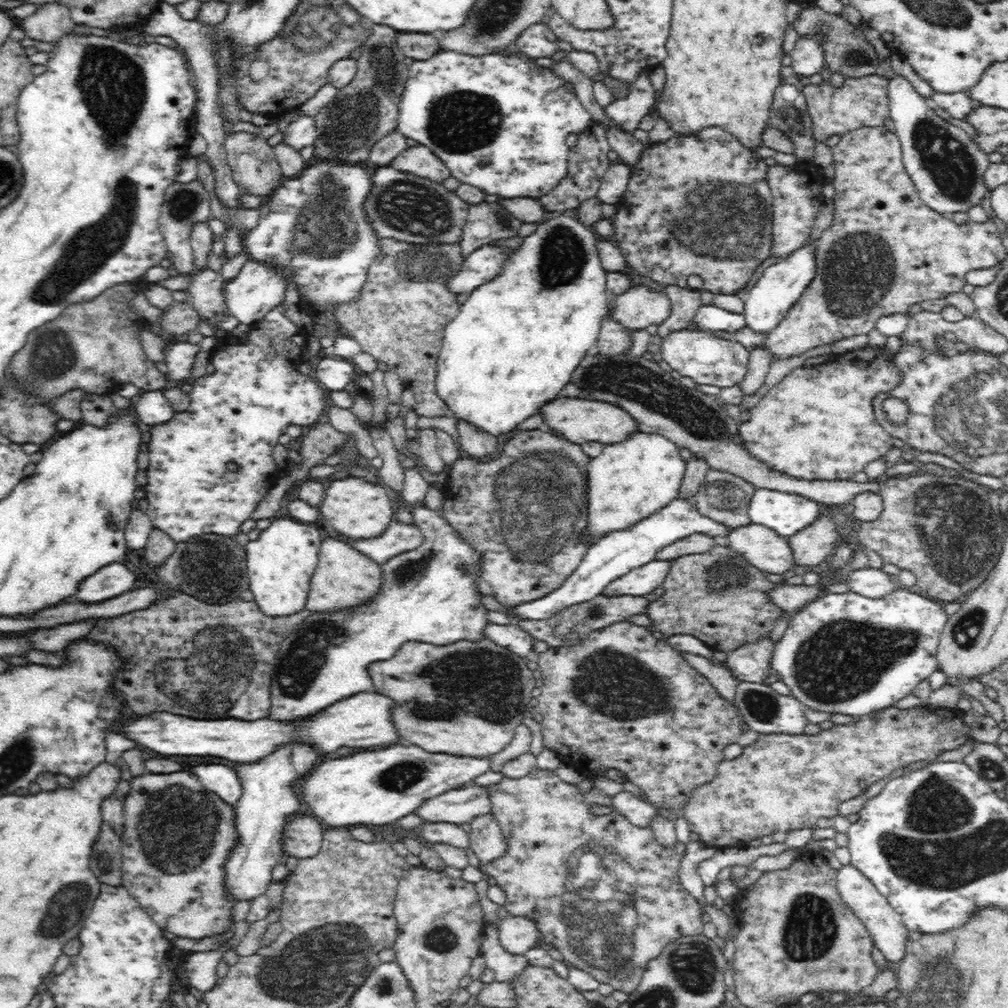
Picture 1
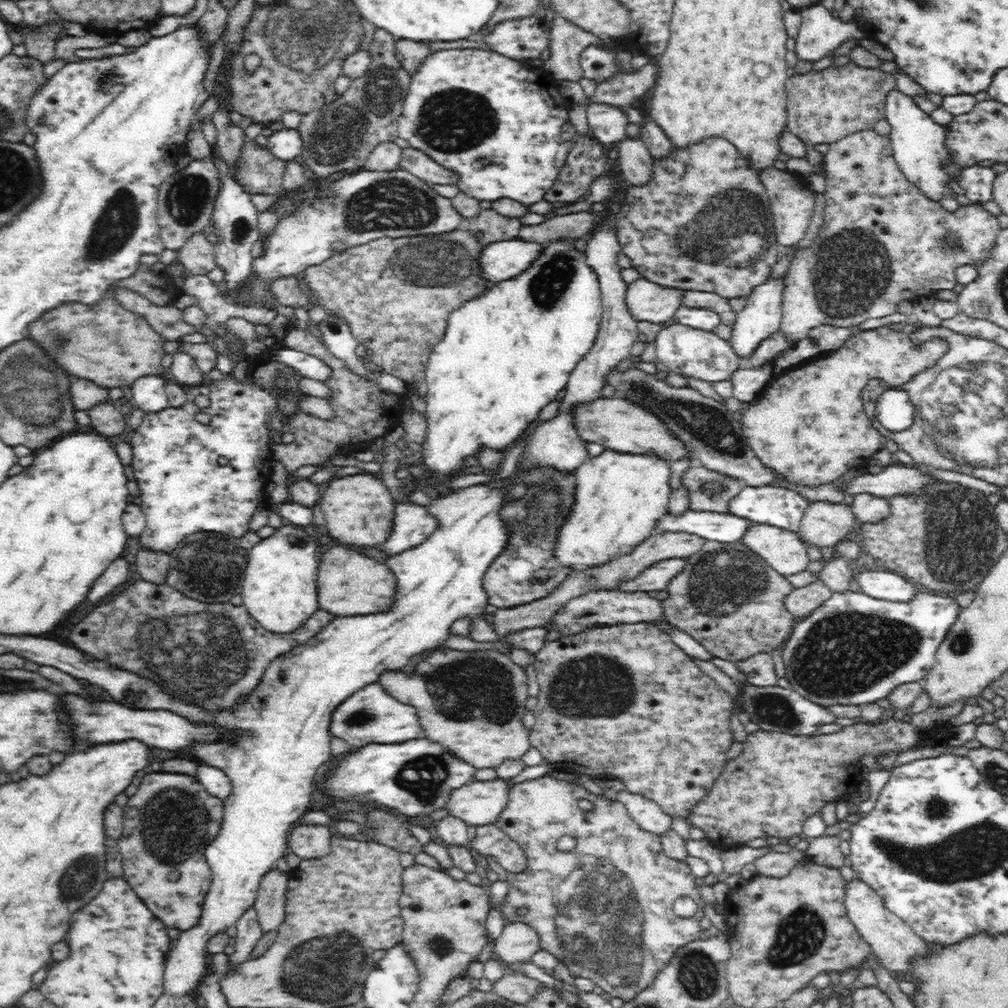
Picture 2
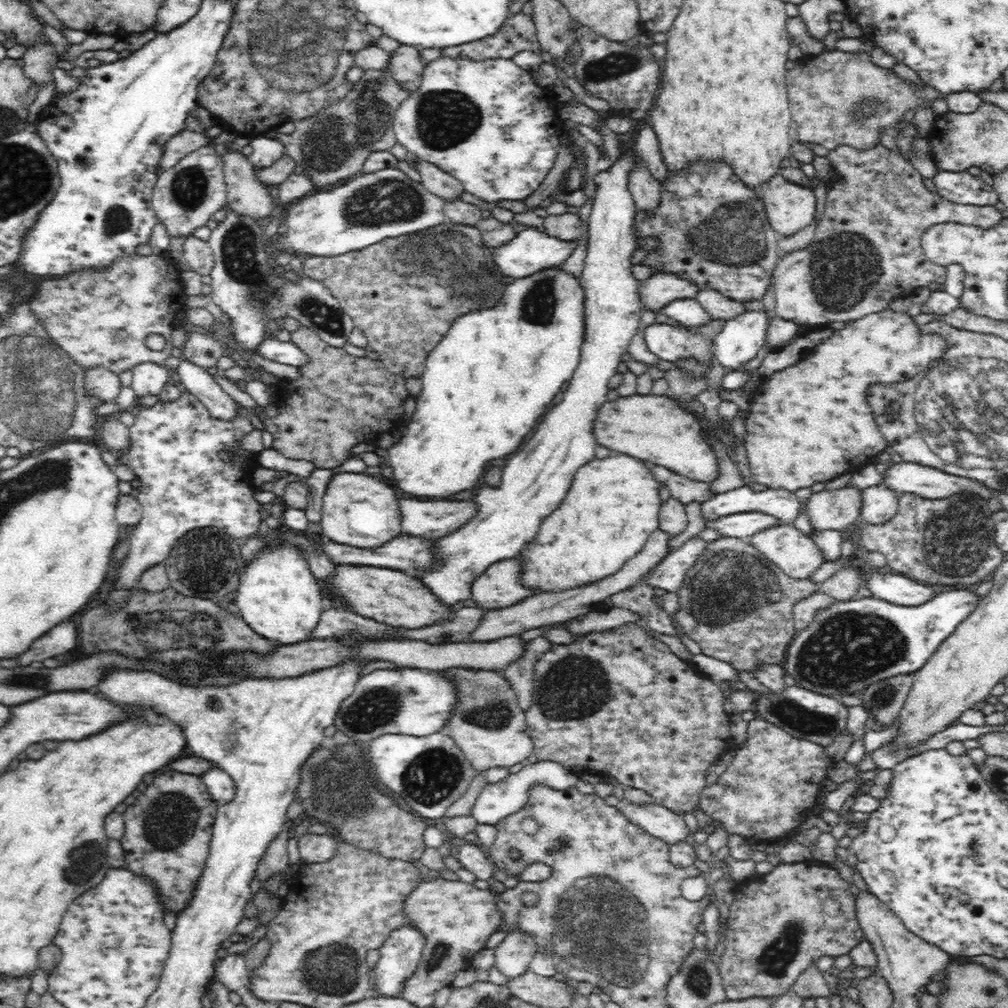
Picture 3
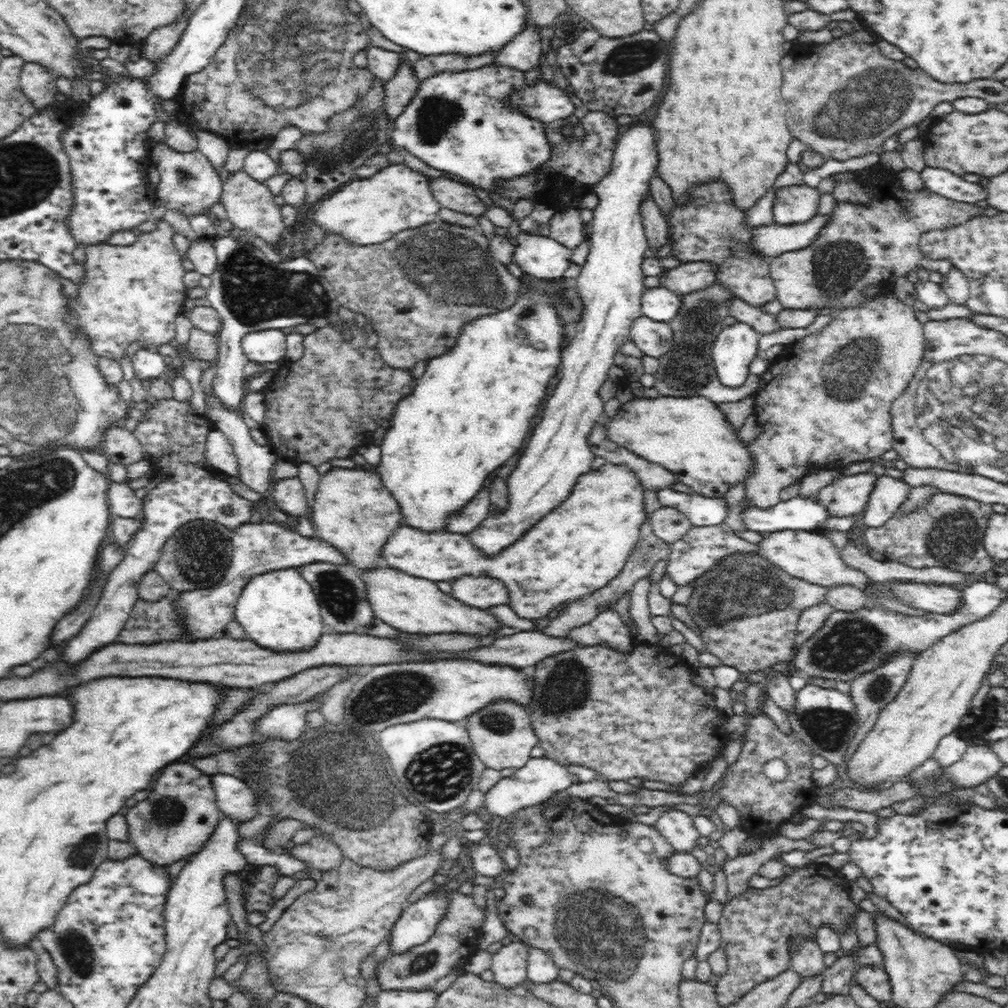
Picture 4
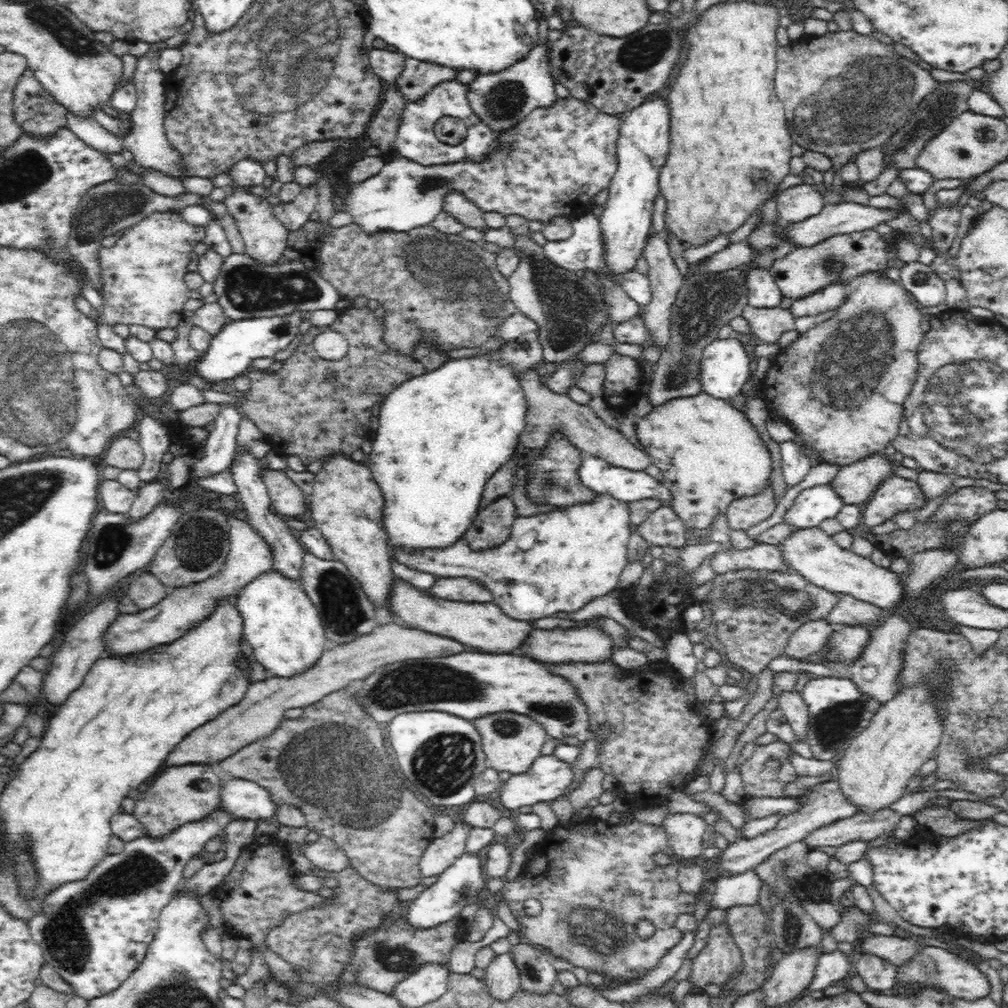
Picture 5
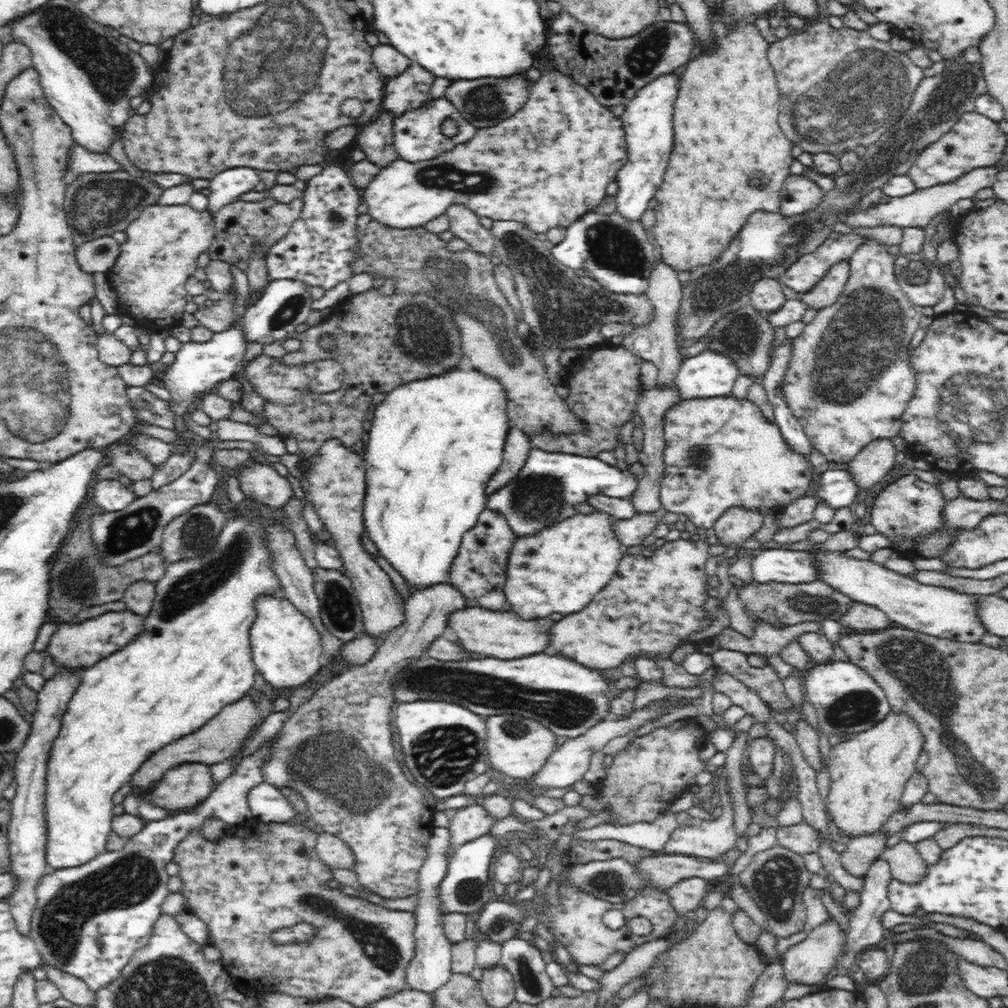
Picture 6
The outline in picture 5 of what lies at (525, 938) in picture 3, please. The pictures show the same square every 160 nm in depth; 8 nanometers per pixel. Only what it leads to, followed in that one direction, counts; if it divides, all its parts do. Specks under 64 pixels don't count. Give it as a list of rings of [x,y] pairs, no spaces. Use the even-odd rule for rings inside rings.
[[[509,952],[496,955],[484,972],[483,980],[492,998],[506,1002],[519,991],[520,975]]]

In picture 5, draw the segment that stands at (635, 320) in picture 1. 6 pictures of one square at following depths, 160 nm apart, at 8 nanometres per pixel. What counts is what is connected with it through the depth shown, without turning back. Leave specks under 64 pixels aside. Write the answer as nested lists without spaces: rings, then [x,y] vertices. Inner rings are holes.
[[[901,200],[899,202],[902,206],[896,208],[873,208],[872,206],[852,202],[826,204],[822,212],[819,212],[817,215],[801,222],[789,224],[786,239],[792,239],[794,244],[797,244],[799,248],[803,248],[814,246],[814,244],[818,244],[820,241],[837,235],[874,230],[877,226],[888,224],[890,220],[910,213],[907,204],[903,204]],[[746,241],[738,242],[728,245],[720,252],[714,253],[710,260],[700,265],[696,271],[700,274],[702,272],[724,272],[724,270],[736,268],[740,264],[746,264],[756,254],[758,254],[758,251],[750,247]]]

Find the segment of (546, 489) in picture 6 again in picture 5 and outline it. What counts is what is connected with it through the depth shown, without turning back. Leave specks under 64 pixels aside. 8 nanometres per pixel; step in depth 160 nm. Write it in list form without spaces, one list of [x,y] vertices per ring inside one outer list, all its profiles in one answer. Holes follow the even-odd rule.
[[[586,455],[578,473],[580,482],[595,494],[612,495],[620,502],[656,498],[666,507],[671,502],[671,491],[644,471],[620,468],[604,459]]]

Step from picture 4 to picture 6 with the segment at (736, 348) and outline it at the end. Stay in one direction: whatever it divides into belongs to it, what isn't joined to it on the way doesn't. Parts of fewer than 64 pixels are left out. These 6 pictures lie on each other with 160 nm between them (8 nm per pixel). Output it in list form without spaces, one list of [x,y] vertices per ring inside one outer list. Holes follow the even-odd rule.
[[[705,350],[683,361],[673,386],[680,401],[730,396],[738,375],[739,369],[728,354]]]

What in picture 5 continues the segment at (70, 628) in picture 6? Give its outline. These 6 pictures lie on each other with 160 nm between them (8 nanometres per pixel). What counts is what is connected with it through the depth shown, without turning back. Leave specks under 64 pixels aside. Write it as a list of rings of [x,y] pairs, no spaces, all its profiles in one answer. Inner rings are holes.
[[[229,519],[229,551],[223,568],[216,576],[186,587],[171,589],[166,598],[136,614],[119,614],[110,628],[106,630],[105,655],[114,653],[116,656],[140,655],[157,645],[178,641],[187,636],[199,621],[206,620],[214,612],[216,604],[230,600],[243,587],[261,574],[274,570],[274,551],[266,541],[246,521]]]

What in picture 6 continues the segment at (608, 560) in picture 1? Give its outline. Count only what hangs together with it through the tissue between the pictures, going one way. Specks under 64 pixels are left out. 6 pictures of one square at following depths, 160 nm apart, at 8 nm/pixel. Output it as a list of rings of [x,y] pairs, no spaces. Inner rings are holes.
[[[827,470],[817,476],[813,495],[838,510],[842,506],[854,507],[859,489],[853,475],[847,470]]]

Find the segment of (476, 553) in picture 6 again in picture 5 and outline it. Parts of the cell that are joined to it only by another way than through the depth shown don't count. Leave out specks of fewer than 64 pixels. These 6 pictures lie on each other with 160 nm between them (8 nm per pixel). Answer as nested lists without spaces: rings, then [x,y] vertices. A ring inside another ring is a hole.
[[[507,497],[481,509],[465,532],[468,545],[475,551],[485,551],[506,542],[517,519],[514,510],[514,503]]]

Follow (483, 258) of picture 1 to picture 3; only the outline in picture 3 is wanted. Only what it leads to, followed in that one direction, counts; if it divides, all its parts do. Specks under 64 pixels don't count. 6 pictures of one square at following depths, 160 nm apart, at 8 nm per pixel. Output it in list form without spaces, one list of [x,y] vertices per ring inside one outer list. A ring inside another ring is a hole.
[[[526,227],[513,240],[494,249],[494,267],[502,276],[527,277],[537,271],[563,265],[580,243],[580,240],[565,242],[545,232],[538,232],[535,227]]]

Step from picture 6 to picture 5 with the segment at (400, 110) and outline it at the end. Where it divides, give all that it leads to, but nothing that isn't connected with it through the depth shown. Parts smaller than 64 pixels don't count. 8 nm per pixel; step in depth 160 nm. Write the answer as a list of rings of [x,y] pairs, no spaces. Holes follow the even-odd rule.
[[[406,57],[402,74],[392,84],[402,91],[407,101],[417,101],[438,83],[454,79],[458,71]]]

